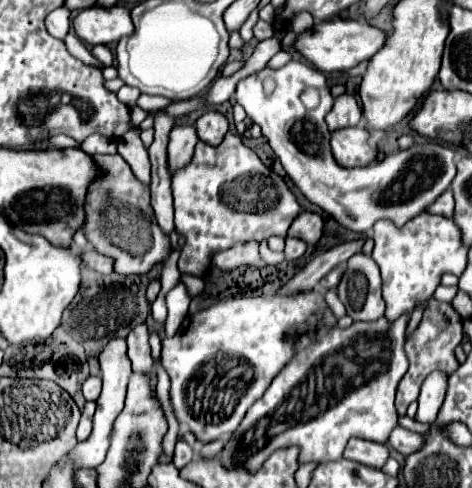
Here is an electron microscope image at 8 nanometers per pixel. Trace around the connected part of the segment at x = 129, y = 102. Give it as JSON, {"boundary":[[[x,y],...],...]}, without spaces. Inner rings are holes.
{"boundary":[[[122,86],[122,88],[116,92],[116,96],[118,96],[118,98],[120,98],[120,102],[124,102],[128,108],[134,108],[134,106],[136,106],[136,102],[138,102],[140,92],[138,92],[138,88]]]}

